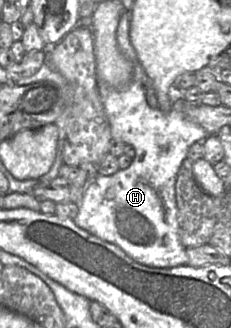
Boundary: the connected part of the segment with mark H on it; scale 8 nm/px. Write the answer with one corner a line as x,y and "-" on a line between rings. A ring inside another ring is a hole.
99,81
99,91
108,117
113,139
121,140
135,151
132,164
111,176
98,176
89,182
79,201
79,210
73,219
80,228
121,248
136,262
157,268
173,268
187,265
186,249
179,237
175,182
177,172
187,158
189,148
204,141
209,135
200,126
187,121
173,107
168,112
151,108
145,98
141,81
132,81
121,89
115,89

